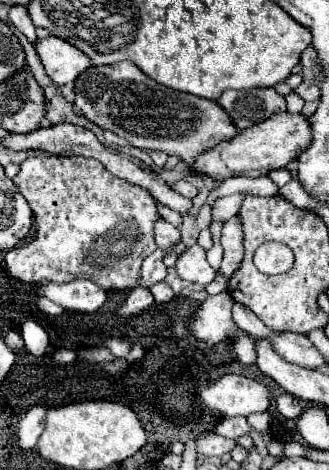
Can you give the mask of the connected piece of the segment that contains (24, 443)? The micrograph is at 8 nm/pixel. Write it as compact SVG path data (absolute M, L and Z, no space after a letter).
M32 407L20 419L18 423L18 443L20 443L20 449L24 451L30 451L36 447L36 441L44 429L44 415L46 415L46 409L44 407Z

